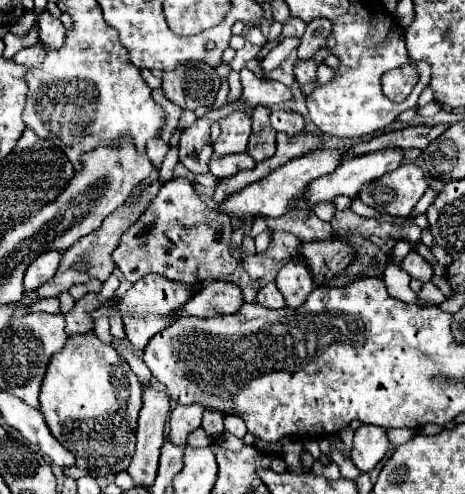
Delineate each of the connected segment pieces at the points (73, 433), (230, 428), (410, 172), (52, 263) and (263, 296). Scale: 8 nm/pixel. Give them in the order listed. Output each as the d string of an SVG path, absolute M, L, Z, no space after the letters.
M95 332L73 334L67 338L67 346L59 350L51 362L39 390L39 410L49 426L51 434L77 458L77 466L89 470L95 478L111 478L121 470L127 470L135 452L137 416L141 410L141 384L131 372L129 364L117 354L117 350L101 342Z
M225 416L224 433L233 434L242 439L247 434L245 422L241 422L241 418L237 418L237 416Z
M401 164L397 170L367 182L357 194L359 200L381 214L407 218L425 194L425 174L417 164Z
M57 250L41 254L41 258L37 258L25 272L25 280L23 280L25 292L33 292L33 290L41 288L45 282L49 282L53 278L53 274L57 272L59 262L61 262L61 252L57 252Z
M271 282L267 286L263 286L257 294L257 304L271 308L271 310L279 310L285 308L285 298L281 298L281 292L277 290L277 286Z

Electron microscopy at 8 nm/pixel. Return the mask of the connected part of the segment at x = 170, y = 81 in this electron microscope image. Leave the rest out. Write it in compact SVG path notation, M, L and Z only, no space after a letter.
M185 62L177 70L163 72L163 94L181 108L199 108L213 104L221 88L215 68L205 62Z

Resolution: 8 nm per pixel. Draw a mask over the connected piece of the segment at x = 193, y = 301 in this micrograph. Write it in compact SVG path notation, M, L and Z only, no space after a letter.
M211 282L203 288L203 292L193 294L189 302L179 310L181 316L199 316L199 318L211 318L211 316L223 316L223 314L235 314L243 306L243 294L241 288L233 282Z

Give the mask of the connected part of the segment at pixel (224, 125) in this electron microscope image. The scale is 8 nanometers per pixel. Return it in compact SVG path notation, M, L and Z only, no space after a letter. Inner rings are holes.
M235 110L233 114L227 114L219 120L221 134L213 142L213 150L217 154L233 154L233 152L245 152L249 142L249 118L245 112Z

